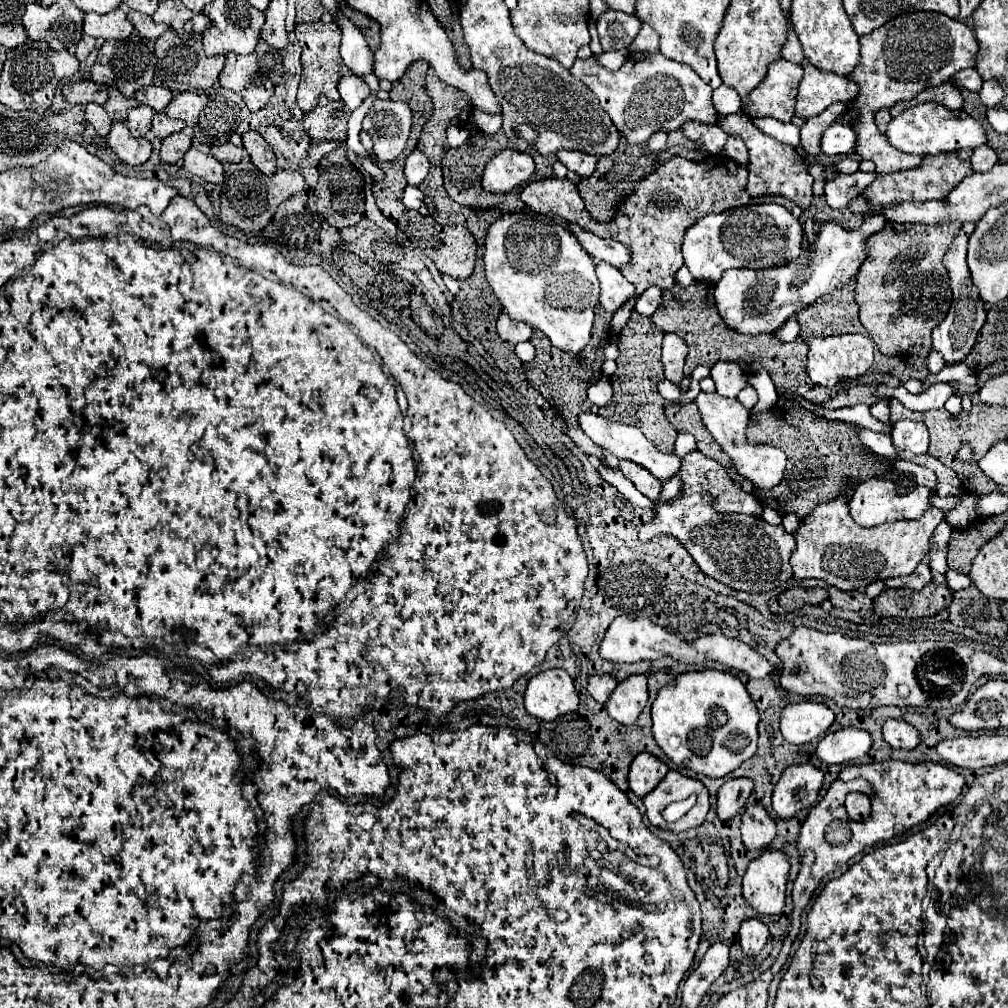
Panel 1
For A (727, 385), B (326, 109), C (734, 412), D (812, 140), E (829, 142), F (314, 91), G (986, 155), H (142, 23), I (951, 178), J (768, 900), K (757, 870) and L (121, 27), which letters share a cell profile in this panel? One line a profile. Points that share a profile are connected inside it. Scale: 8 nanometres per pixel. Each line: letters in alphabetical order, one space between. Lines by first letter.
A
B
C
D
E
F
G
H
I
J K
L

